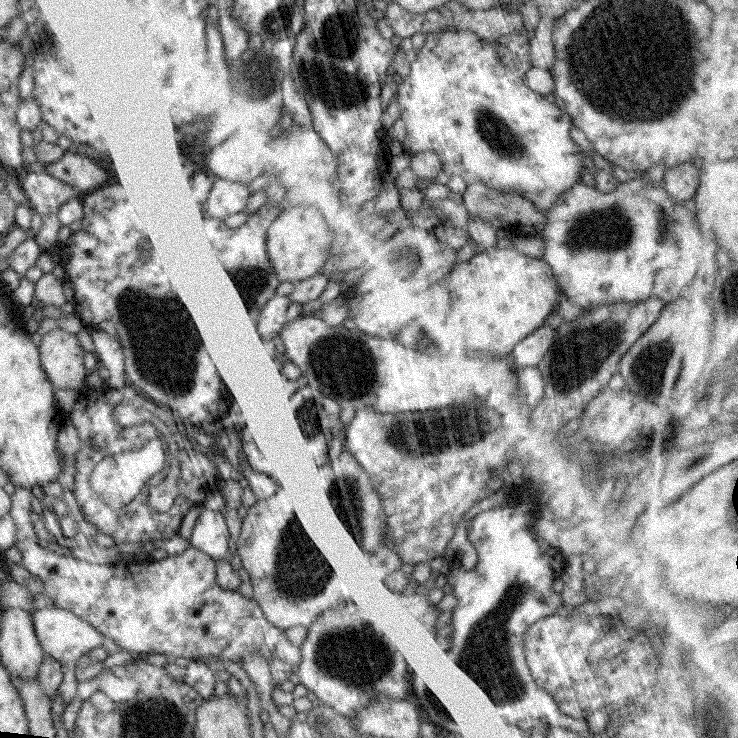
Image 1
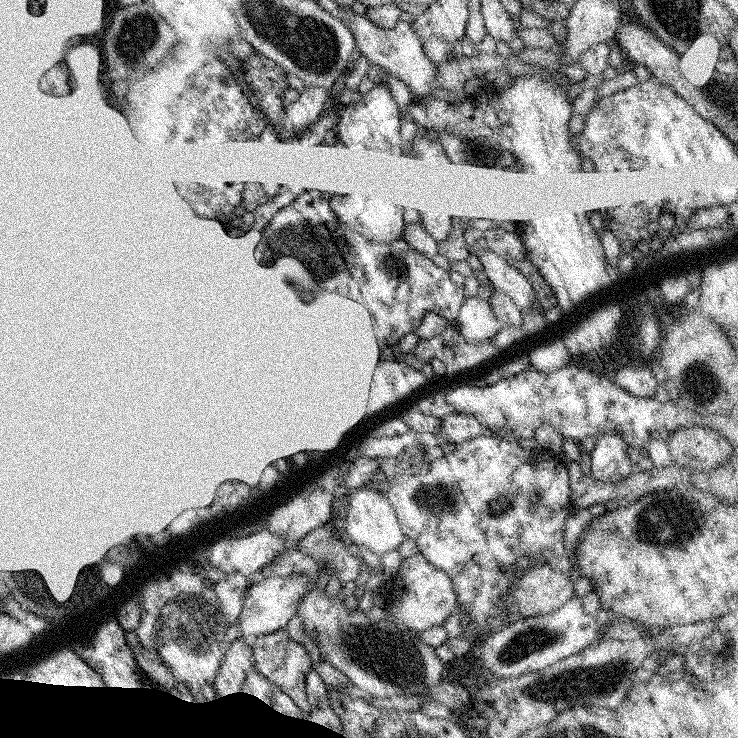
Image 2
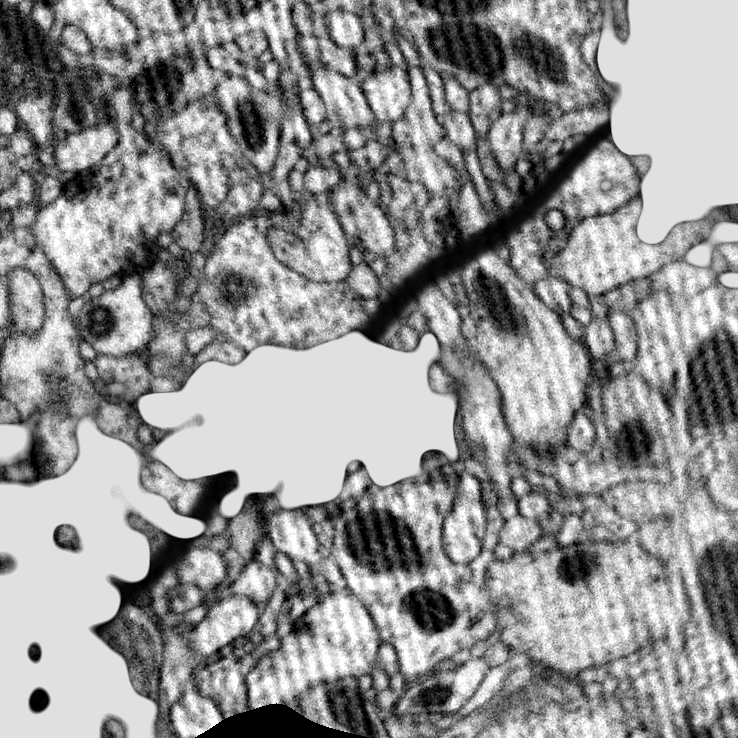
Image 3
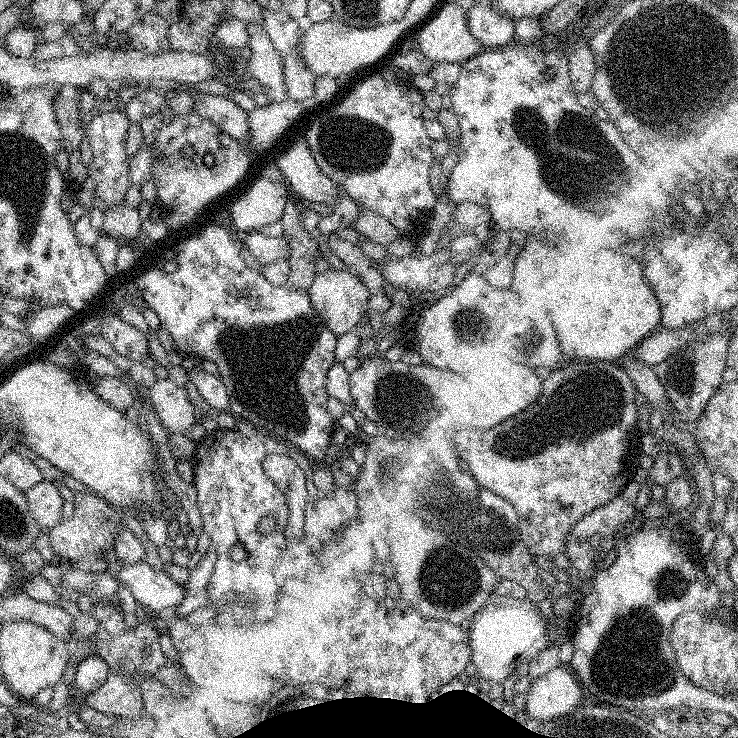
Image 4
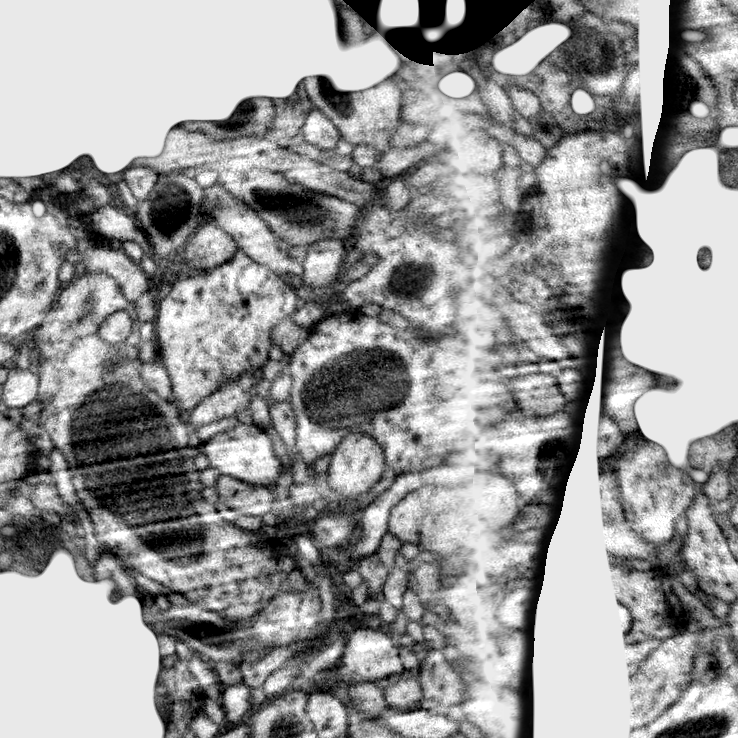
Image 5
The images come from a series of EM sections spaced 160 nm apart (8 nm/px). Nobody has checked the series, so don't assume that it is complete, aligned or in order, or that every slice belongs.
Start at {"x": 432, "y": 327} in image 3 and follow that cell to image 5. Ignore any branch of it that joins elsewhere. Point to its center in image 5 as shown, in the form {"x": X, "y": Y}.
{"x": 527, "y": 321}

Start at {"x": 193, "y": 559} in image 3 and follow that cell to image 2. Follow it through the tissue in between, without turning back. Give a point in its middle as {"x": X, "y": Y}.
{"x": 317, "y": 503}

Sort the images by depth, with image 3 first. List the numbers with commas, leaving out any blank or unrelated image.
3, 2, 5, 4, 1

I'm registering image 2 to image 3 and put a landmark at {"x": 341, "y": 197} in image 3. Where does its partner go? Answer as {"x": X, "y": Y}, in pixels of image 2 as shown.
{"x": 395, "y": 123}

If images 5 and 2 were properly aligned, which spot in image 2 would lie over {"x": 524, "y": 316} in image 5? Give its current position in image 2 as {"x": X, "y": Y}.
{"x": 473, "y": 224}

